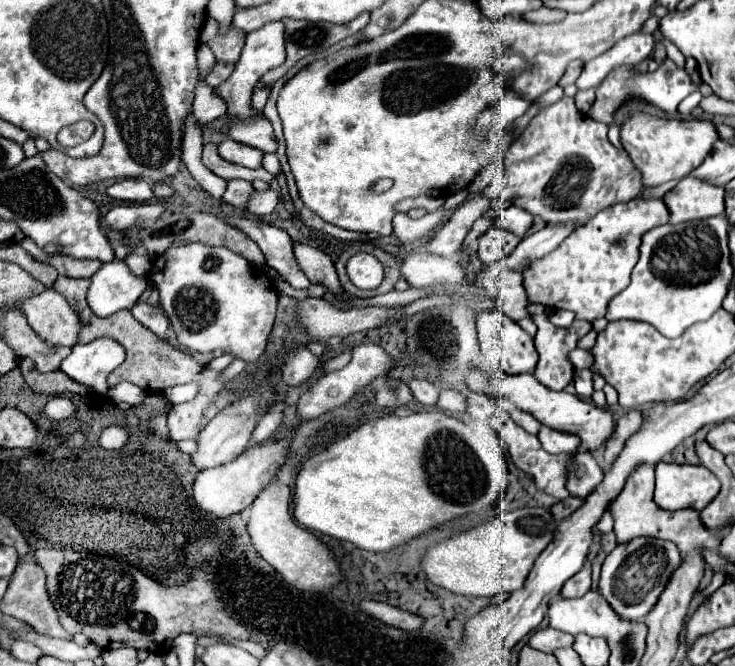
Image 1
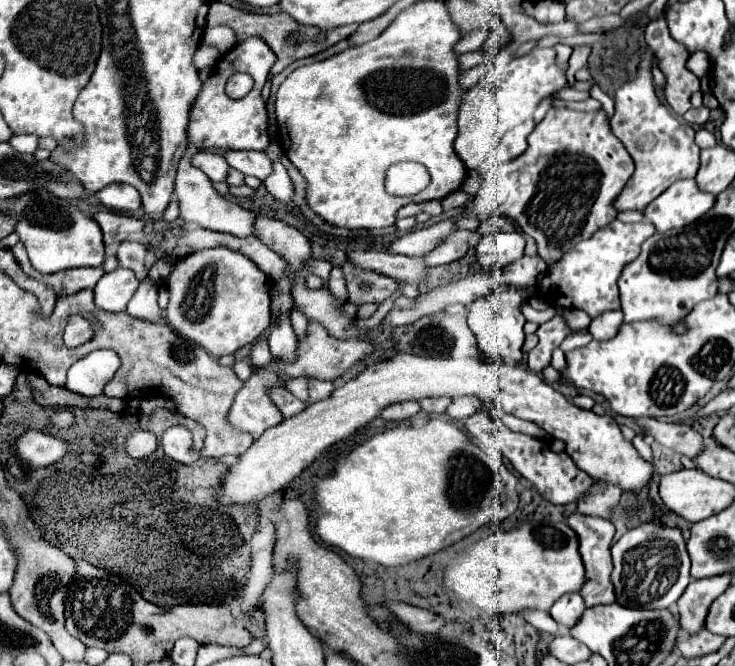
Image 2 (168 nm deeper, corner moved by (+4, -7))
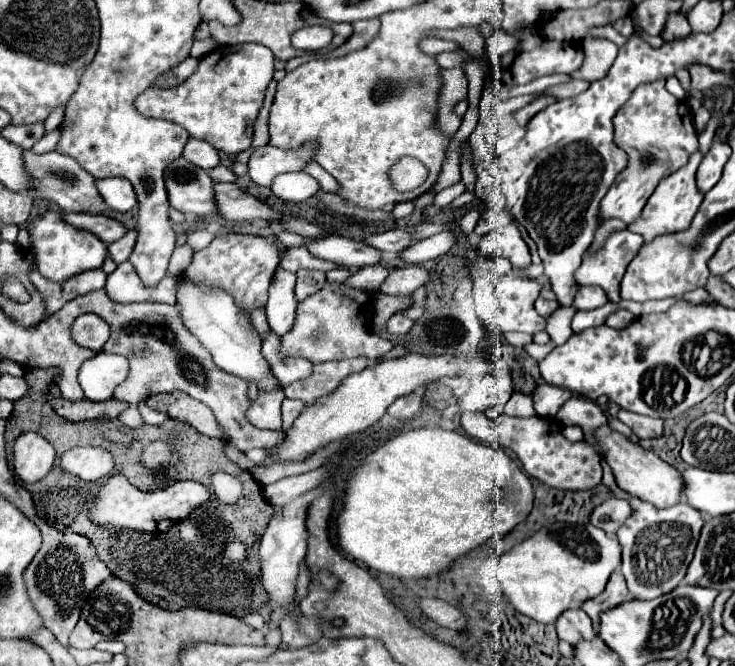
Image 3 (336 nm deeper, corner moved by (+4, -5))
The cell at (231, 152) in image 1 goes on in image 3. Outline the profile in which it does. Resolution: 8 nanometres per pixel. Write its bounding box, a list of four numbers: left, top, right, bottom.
[249,145,313,187]

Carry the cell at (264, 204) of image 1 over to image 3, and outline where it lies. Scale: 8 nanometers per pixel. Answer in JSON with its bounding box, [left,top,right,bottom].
[209,165,237,183]

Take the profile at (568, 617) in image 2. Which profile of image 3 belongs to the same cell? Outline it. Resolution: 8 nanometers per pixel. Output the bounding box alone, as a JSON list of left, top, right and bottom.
[555,609,595,645]

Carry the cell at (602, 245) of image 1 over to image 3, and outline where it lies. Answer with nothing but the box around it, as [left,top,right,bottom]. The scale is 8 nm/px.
[575,229,643,303]

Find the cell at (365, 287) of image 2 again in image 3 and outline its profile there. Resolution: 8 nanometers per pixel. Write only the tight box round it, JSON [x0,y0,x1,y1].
[379,267,427,295]

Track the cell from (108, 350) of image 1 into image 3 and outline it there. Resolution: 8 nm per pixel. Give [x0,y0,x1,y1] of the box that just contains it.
[79,351,129,401]

